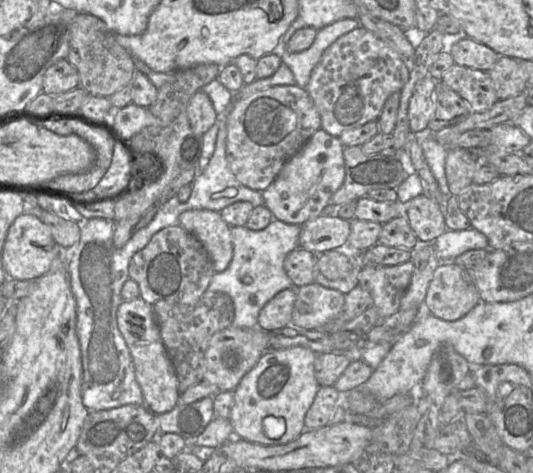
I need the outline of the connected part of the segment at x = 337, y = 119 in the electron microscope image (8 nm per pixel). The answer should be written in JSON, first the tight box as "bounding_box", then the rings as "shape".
{"bounding_box":[305,26,409,137],"shape":[[[359,26],[339,37],[324,51],[305,89],[320,114],[321,128],[339,137],[344,131],[377,121],[387,98],[402,90],[409,74],[409,65],[395,50]]]}

